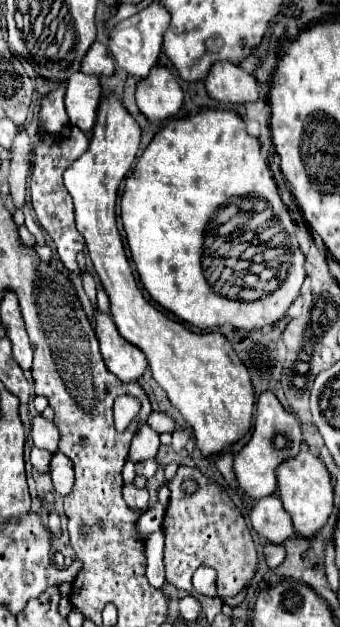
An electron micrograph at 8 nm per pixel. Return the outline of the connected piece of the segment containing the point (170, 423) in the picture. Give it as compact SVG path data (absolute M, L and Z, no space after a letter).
M152 413L148 417L148 425L150 429L154 429L156 433L172 433L174 431L174 419L168 417L166 413Z

